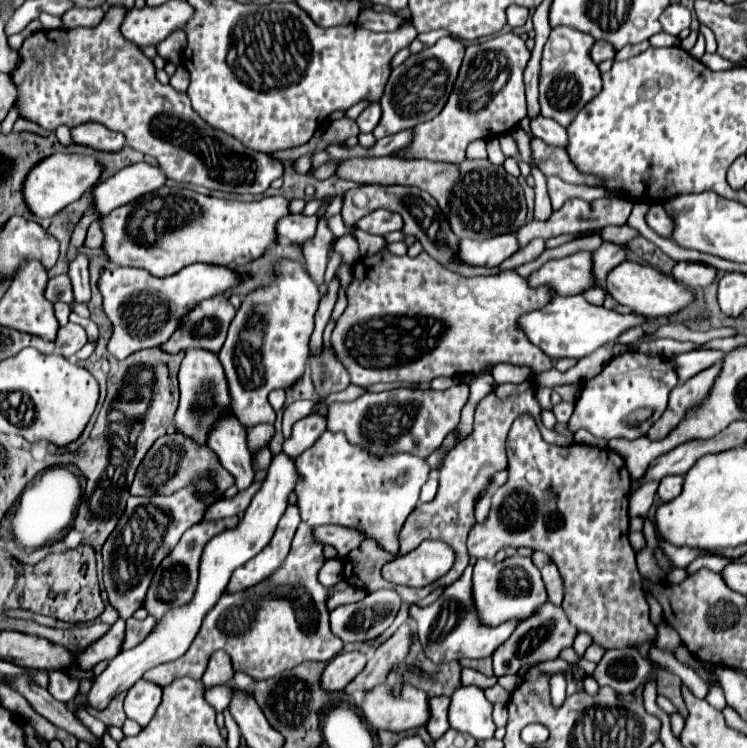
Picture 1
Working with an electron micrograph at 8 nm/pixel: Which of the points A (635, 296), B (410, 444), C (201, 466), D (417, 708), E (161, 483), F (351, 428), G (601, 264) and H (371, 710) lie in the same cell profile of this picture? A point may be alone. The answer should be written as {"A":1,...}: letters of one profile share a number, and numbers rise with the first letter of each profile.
{"A":1,"B":2,"C":3,"D":4,"E":3,"F":2,"G":5,"H":4}

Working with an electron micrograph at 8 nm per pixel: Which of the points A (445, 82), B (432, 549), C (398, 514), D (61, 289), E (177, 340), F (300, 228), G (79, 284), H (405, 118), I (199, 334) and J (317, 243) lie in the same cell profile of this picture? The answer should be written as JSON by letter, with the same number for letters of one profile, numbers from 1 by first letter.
{"A":1,"B":2,"C":3,"D":4,"E":5,"F":6,"G":7,"H":1,"I":5,"J":8}

